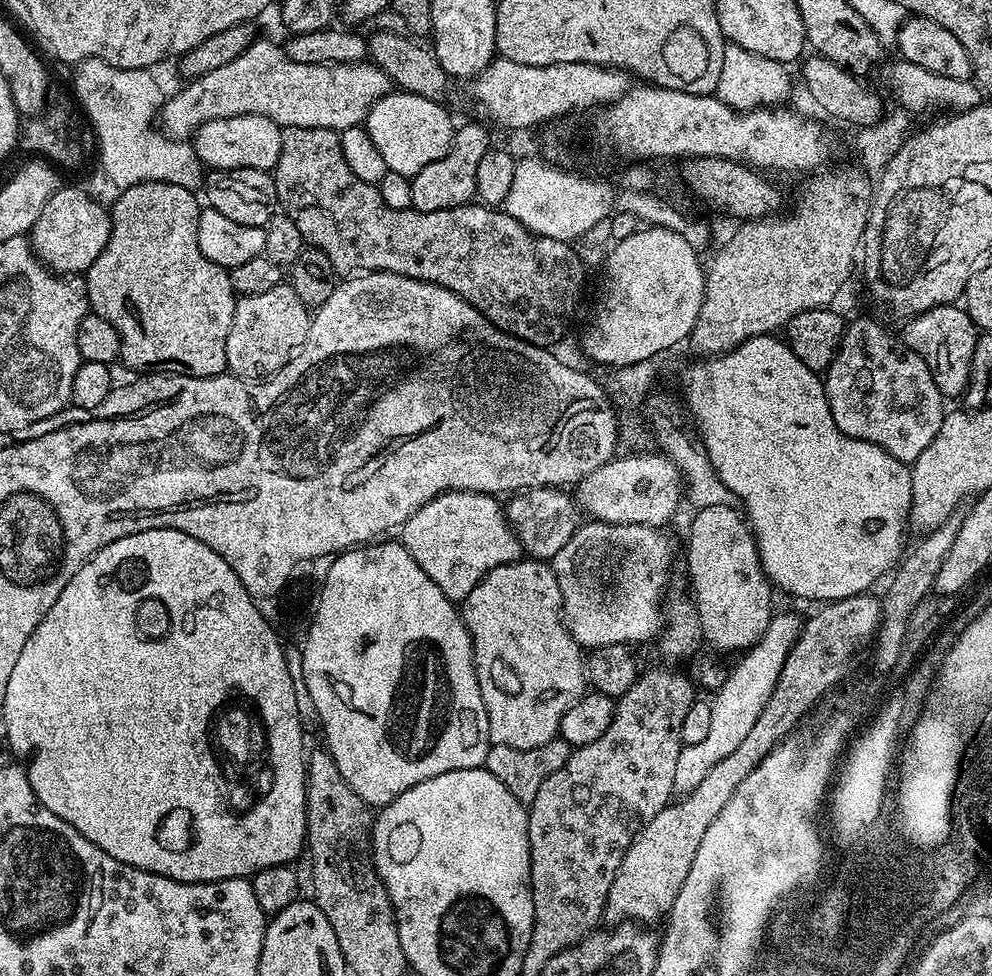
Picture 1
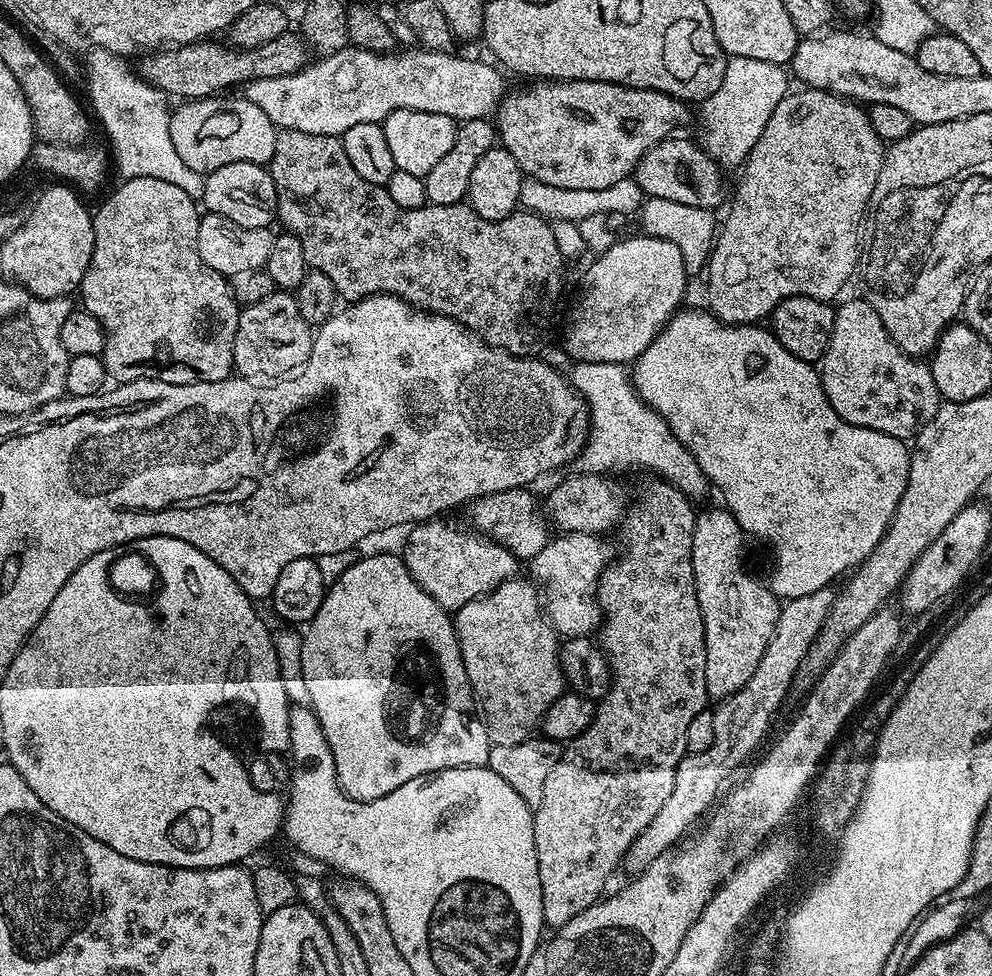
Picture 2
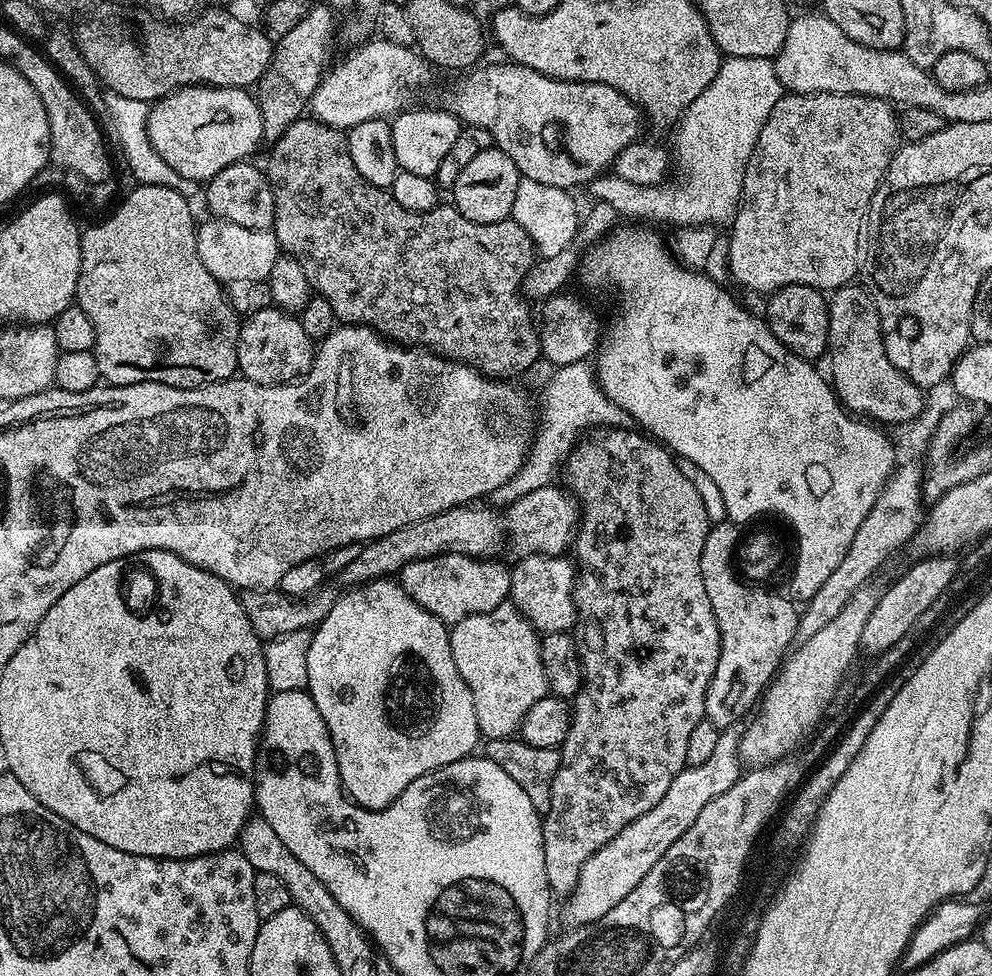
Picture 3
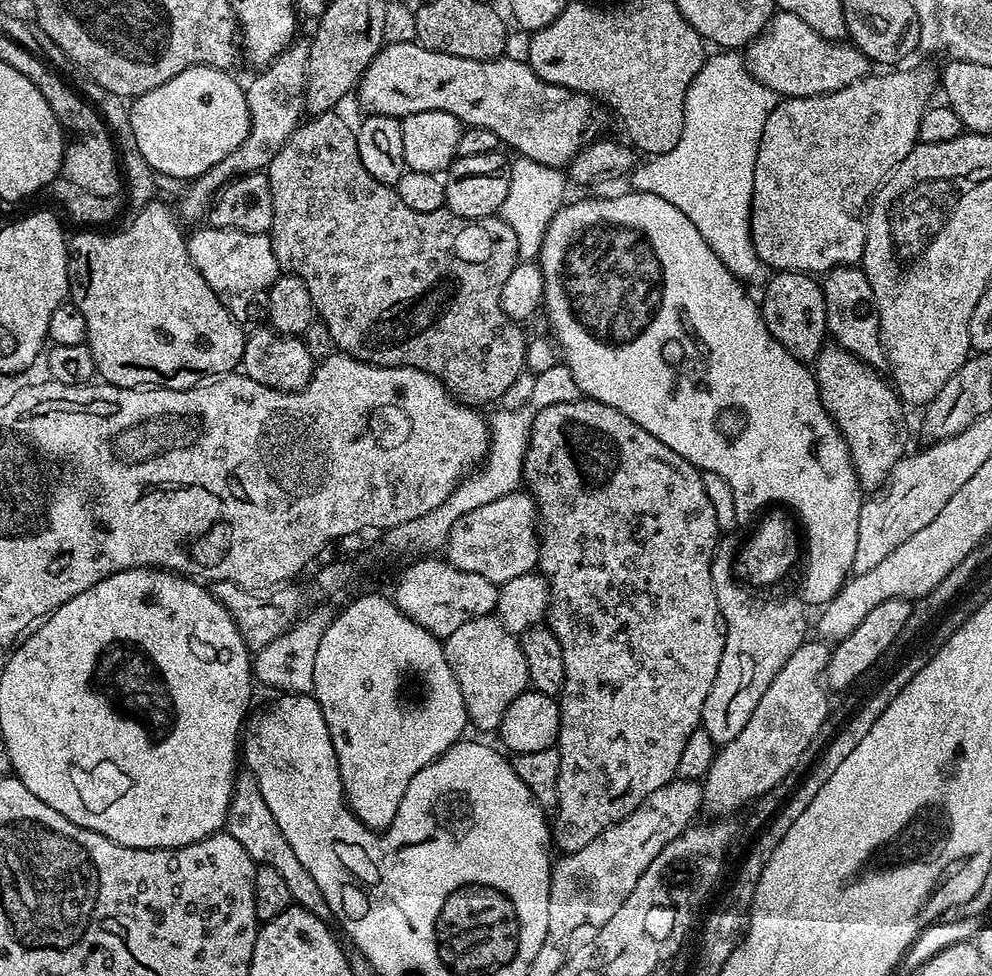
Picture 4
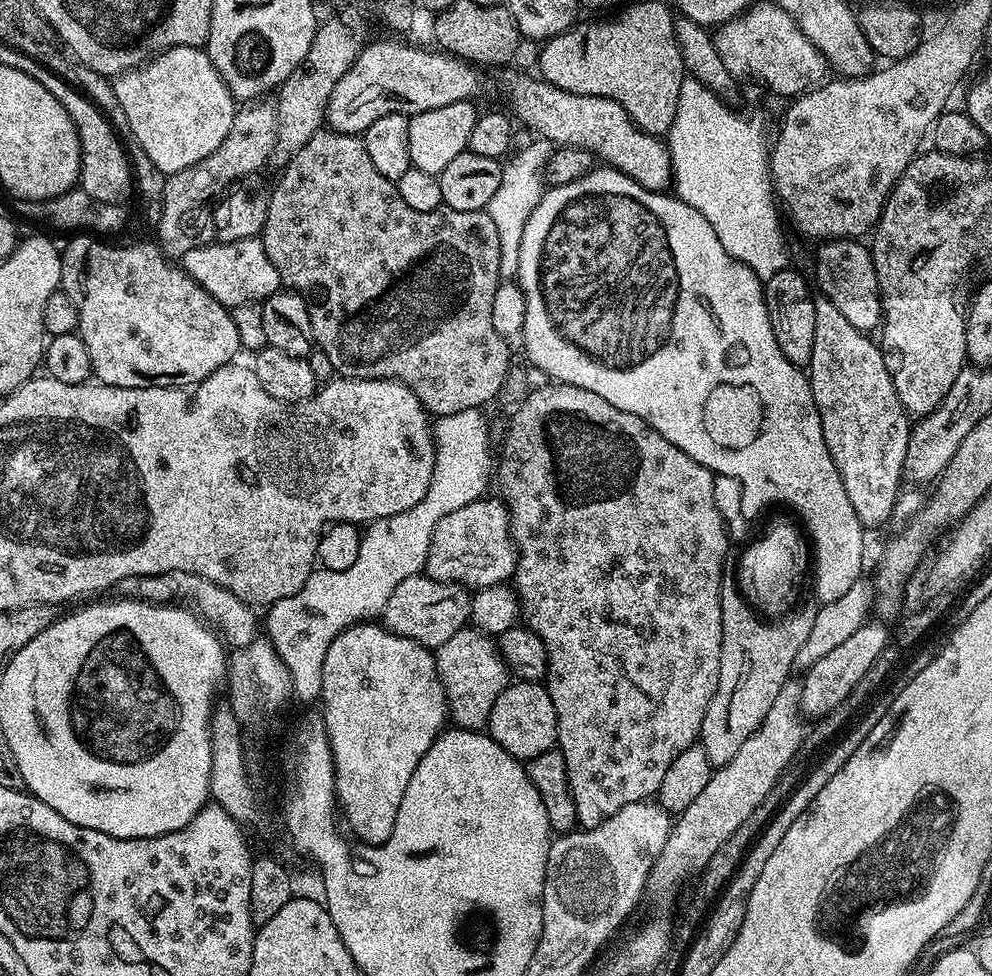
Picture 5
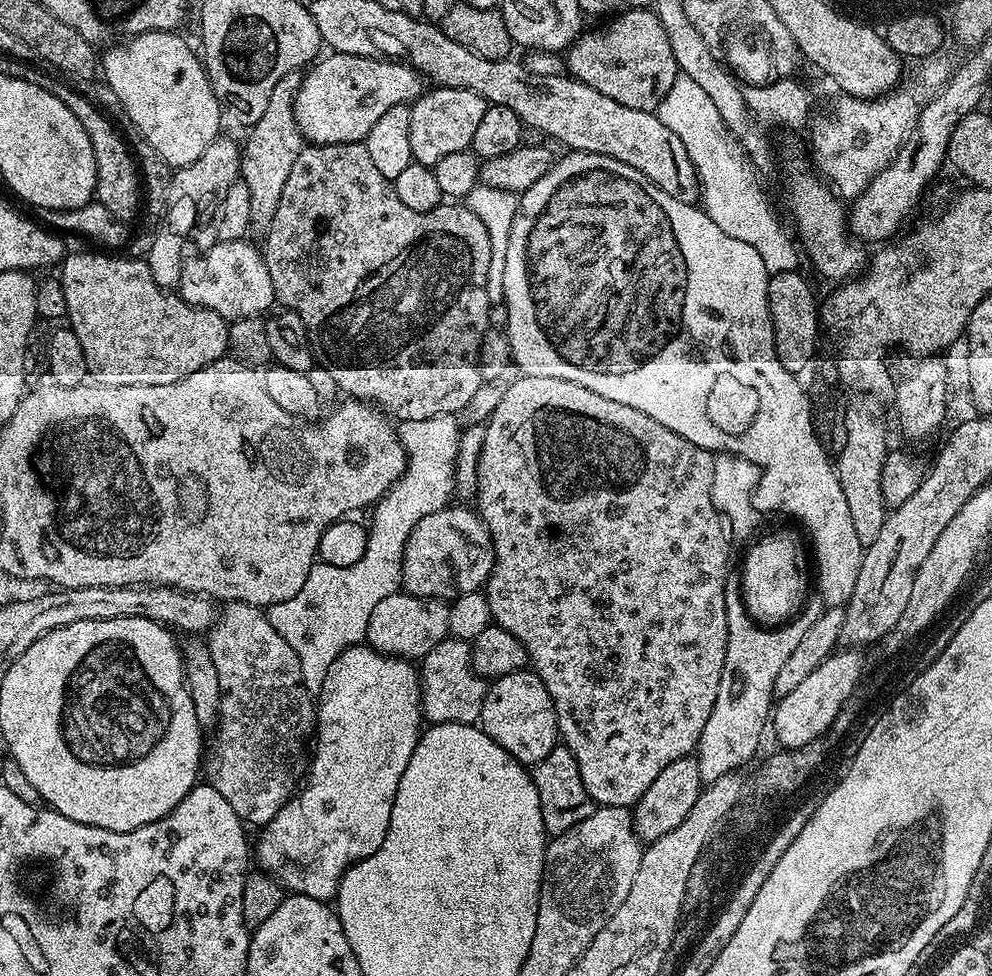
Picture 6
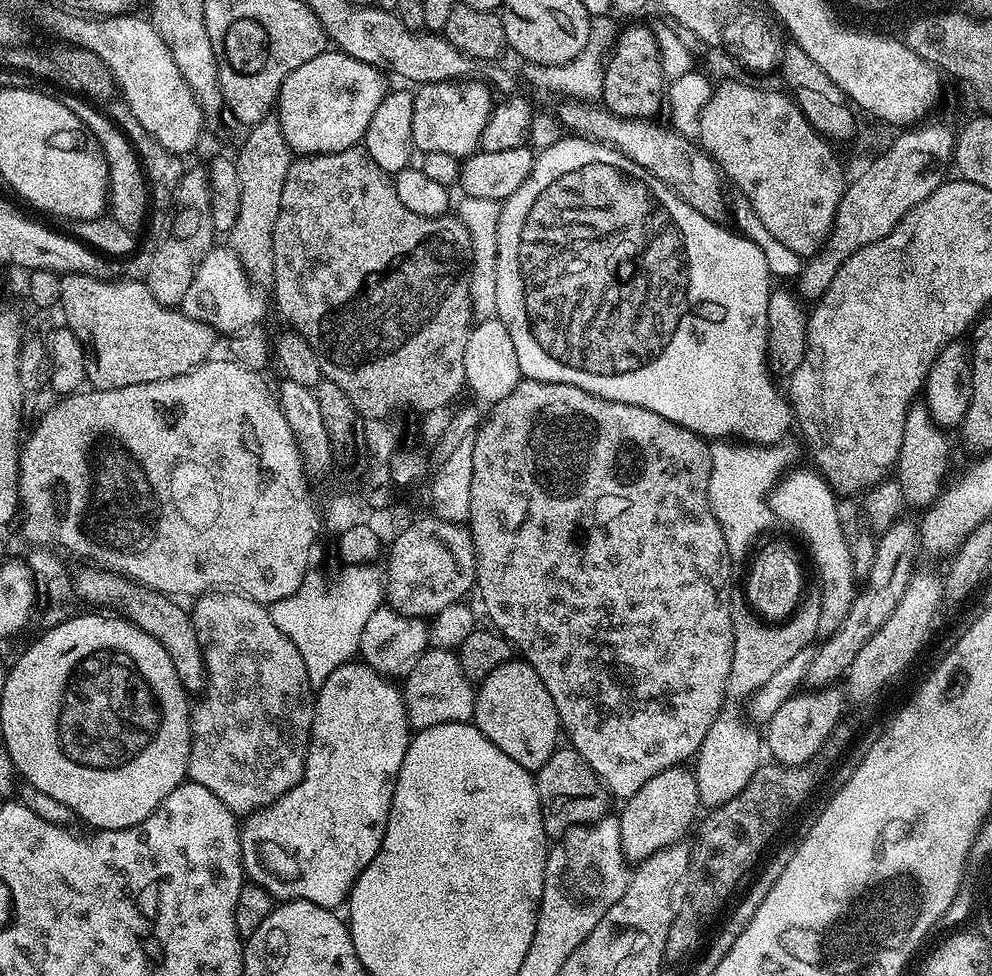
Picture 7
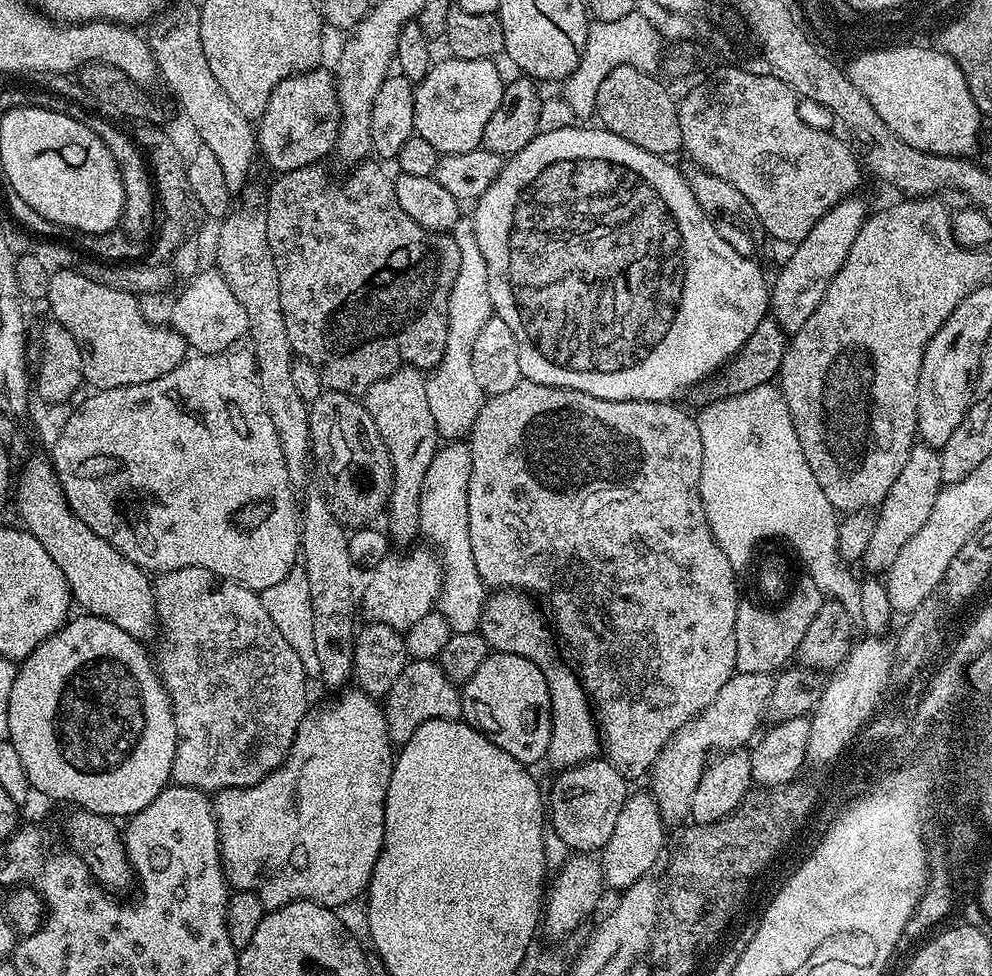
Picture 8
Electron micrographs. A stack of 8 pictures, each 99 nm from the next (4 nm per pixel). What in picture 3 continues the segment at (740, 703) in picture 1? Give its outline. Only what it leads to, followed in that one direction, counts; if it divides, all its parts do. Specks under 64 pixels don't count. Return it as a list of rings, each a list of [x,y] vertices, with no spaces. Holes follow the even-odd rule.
[[[904,462],[892,469],[892,477],[884,483],[884,488],[878,494],[870,514],[862,518],[862,526],[858,526],[858,534],[854,534],[854,542],[850,542],[850,550],[844,555],[842,562],[834,566],[834,574],[830,574],[830,578],[826,578],[826,582],[818,586],[818,594],[814,594],[803,605],[799,613],[800,640],[810,638],[810,634],[822,630],[822,626],[826,626],[830,618],[838,618],[842,606],[846,606],[846,602],[850,600],[850,594],[854,594],[854,590],[869,583],[872,575],[879,570],[891,552],[896,551],[907,540],[909,543],[913,539],[922,518],[920,500],[922,501],[924,474],[925,469],[916,462]],[[736,726],[723,729],[714,746],[714,751],[710,753],[710,758],[706,758],[706,762],[684,767],[678,774],[678,778],[674,778],[674,782],[670,782],[670,790],[666,790],[666,794],[662,794],[662,802],[658,802],[658,806],[654,806],[654,810],[646,810],[646,814],[642,814],[642,818],[634,818],[634,822],[630,822],[630,826],[626,826],[626,830],[622,830],[622,834],[614,834],[614,838],[610,838],[610,842],[606,842],[606,846],[602,846],[602,850],[598,850],[590,858],[586,858],[586,866],[582,866],[574,890],[566,897],[568,905],[565,906],[564,912],[568,915],[569,925],[593,924],[598,918],[602,918],[602,914],[606,914],[614,906],[618,906],[618,902],[622,902],[622,898],[626,898],[626,894],[630,894],[630,890],[634,890],[634,886],[638,886],[638,882],[642,882],[642,878],[646,878],[646,874],[650,874],[650,866],[654,866],[654,862],[658,862],[658,858],[662,858],[662,854],[666,854],[666,850],[670,850],[670,846],[674,846],[674,842],[678,842],[678,838],[682,838],[682,834],[686,834],[686,830],[690,830],[690,826],[694,826],[694,818],[698,818],[698,814],[702,814],[704,807],[709,802],[714,802],[714,798],[718,798],[718,794],[726,794],[726,790],[730,790],[730,786],[734,786],[734,782],[739,780],[742,775],[740,734],[741,729]]]

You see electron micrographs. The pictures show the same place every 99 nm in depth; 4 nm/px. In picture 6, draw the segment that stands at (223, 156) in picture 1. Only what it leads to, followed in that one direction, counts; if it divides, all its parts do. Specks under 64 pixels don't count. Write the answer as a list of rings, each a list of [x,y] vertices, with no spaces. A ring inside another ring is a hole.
[[[144,32],[141,36],[134,36],[125,39],[123,42],[116,42],[107,49],[108,52],[103,53],[102,56],[102,80],[108,83],[108,88],[110,91],[116,95],[116,100],[118,103],[124,107],[124,112],[128,115],[128,120],[137,128],[138,131],[144,135],[144,140],[153,149],[151,150],[155,155],[163,158],[171,166],[173,170],[177,168],[184,168],[187,164],[192,164],[194,161],[200,157],[202,150],[206,150],[206,146],[210,146],[210,142],[214,142],[221,135],[220,132],[220,112],[222,116],[222,105],[220,99],[214,94],[212,89],[212,83],[208,81],[208,73],[204,70],[204,65],[202,63],[201,57],[196,56],[192,53],[192,48],[183,40],[182,37],[176,36],[180,34],[175,34],[171,32]]]

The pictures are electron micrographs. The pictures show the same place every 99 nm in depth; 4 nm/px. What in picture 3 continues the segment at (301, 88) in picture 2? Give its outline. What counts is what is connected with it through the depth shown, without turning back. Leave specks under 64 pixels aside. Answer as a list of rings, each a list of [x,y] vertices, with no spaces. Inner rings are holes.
[[[372,38],[351,51],[314,90],[310,112],[315,119],[332,128],[347,130],[358,126],[358,122],[395,117],[396,113],[405,111],[413,103],[411,100],[416,91],[424,84],[426,69],[426,61],[415,47],[407,48],[383,38]]]

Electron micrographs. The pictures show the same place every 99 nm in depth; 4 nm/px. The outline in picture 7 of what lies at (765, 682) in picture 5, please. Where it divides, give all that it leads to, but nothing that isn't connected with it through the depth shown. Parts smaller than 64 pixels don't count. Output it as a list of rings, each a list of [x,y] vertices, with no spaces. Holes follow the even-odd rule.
[[[733,587],[734,658],[730,662],[730,678],[728,679],[728,696],[731,699],[743,701],[756,692],[780,667],[786,666],[790,658],[805,651],[809,647],[808,643],[817,639],[818,618],[822,618],[822,598],[816,590],[809,590],[804,597],[806,603],[803,608],[788,618],[786,626],[776,626],[773,623],[765,623],[760,616],[746,610],[743,587]],[[721,714],[706,730],[706,738],[702,738],[702,746],[694,757],[694,775],[698,786],[698,798],[705,809],[719,808],[721,804],[730,802],[734,794],[742,794],[746,790],[746,782],[754,778],[762,763],[762,736],[751,723],[739,720],[736,716]]]

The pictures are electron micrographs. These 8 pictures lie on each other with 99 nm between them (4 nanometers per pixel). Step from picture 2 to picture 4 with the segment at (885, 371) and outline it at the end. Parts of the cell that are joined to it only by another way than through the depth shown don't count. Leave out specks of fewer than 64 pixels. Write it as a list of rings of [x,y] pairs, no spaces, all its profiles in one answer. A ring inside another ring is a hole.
[[[863,267],[833,268],[823,277],[822,287],[831,339],[841,348],[860,357],[868,365],[883,365],[886,357],[884,346],[880,343],[880,319],[876,313],[874,294],[870,290],[870,282],[866,278]]]

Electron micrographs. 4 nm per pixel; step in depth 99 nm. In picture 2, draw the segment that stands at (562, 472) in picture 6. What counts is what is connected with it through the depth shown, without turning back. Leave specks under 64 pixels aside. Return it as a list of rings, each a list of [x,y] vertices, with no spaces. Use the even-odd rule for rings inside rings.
[[[656,478],[653,484],[648,484],[640,492],[640,497],[631,501],[630,507],[625,511],[622,521],[624,528],[624,553],[617,555],[600,575],[600,584],[596,588],[596,601],[600,603],[603,616],[598,629],[598,643],[608,657],[608,665],[612,668],[612,685],[608,692],[596,704],[596,713],[590,726],[582,735],[563,745],[558,766],[550,770],[546,778],[546,786],[542,793],[542,806],[538,806],[532,813],[534,826],[534,850],[538,854],[538,878],[542,882],[542,910],[544,922],[549,929],[559,930],[572,923],[572,920],[582,910],[589,908],[601,899],[605,891],[604,883],[612,876],[612,870],[621,865],[628,848],[638,839],[654,822],[658,810],[662,810],[662,802],[670,798],[670,790],[674,790],[674,778],[680,763],[689,755],[686,746],[686,733],[690,722],[698,713],[709,707],[710,697],[706,690],[706,630],[702,622],[702,610],[698,606],[698,594],[694,582],[694,566],[692,565],[692,543],[694,542],[694,522],[698,512],[693,501],[683,496],[672,484]]]

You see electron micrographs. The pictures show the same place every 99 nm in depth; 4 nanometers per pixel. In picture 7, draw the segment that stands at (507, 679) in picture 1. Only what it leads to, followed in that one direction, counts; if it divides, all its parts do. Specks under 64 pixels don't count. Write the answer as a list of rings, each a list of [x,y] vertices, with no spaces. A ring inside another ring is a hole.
[[[429,647],[423,658],[402,680],[404,709],[408,715],[408,727],[412,730],[438,726],[439,724],[459,724],[472,720],[476,705],[476,688],[473,681],[462,674],[455,651],[447,648]]]

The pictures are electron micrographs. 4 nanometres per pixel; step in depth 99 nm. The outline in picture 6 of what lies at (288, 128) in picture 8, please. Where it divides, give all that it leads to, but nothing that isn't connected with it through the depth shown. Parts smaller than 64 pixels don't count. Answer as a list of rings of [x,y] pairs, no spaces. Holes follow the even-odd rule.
[[[341,52],[326,56],[307,69],[308,76],[306,72],[296,91],[294,118],[305,141],[314,144],[363,142],[370,134],[370,126],[374,126],[390,106],[408,104],[425,91],[425,81],[409,64]]]

